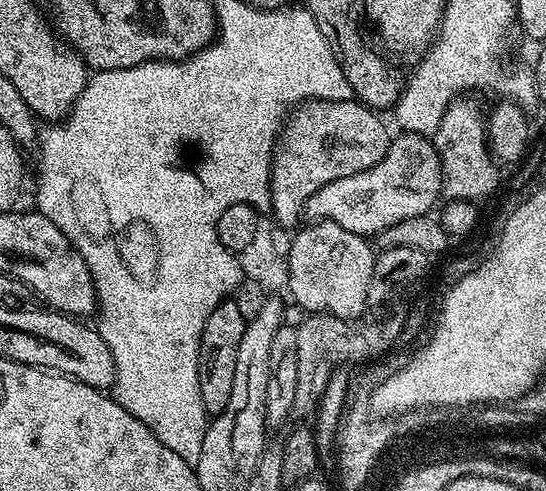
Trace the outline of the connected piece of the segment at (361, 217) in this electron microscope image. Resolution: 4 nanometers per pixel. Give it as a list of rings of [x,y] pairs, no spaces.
[[[403,132],[388,143],[385,158],[375,166],[321,186],[304,204],[304,215],[337,222],[364,238],[377,236],[405,218],[428,215],[442,195],[442,184],[443,171],[434,143],[426,136]]]

